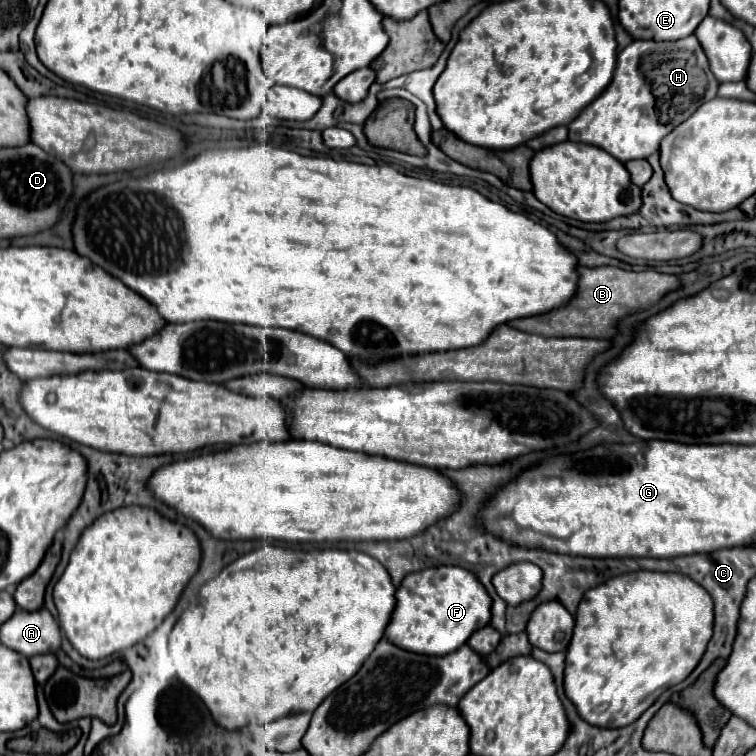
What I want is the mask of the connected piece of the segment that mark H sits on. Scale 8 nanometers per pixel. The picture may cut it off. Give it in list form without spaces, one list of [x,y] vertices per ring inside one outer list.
[[[689,35],[679,41],[631,41],[617,57],[617,69],[613,81],[591,105],[587,105],[581,115],[569,123],[569,141],[581,141],[605,149],[619,161],[647,159],[659,149],[659,143],[669,135],[677,125],[689,119],[703,103],[711,101],[717,95],[717,79],[713,77],[707,57],[701,43],[695,35]]]

